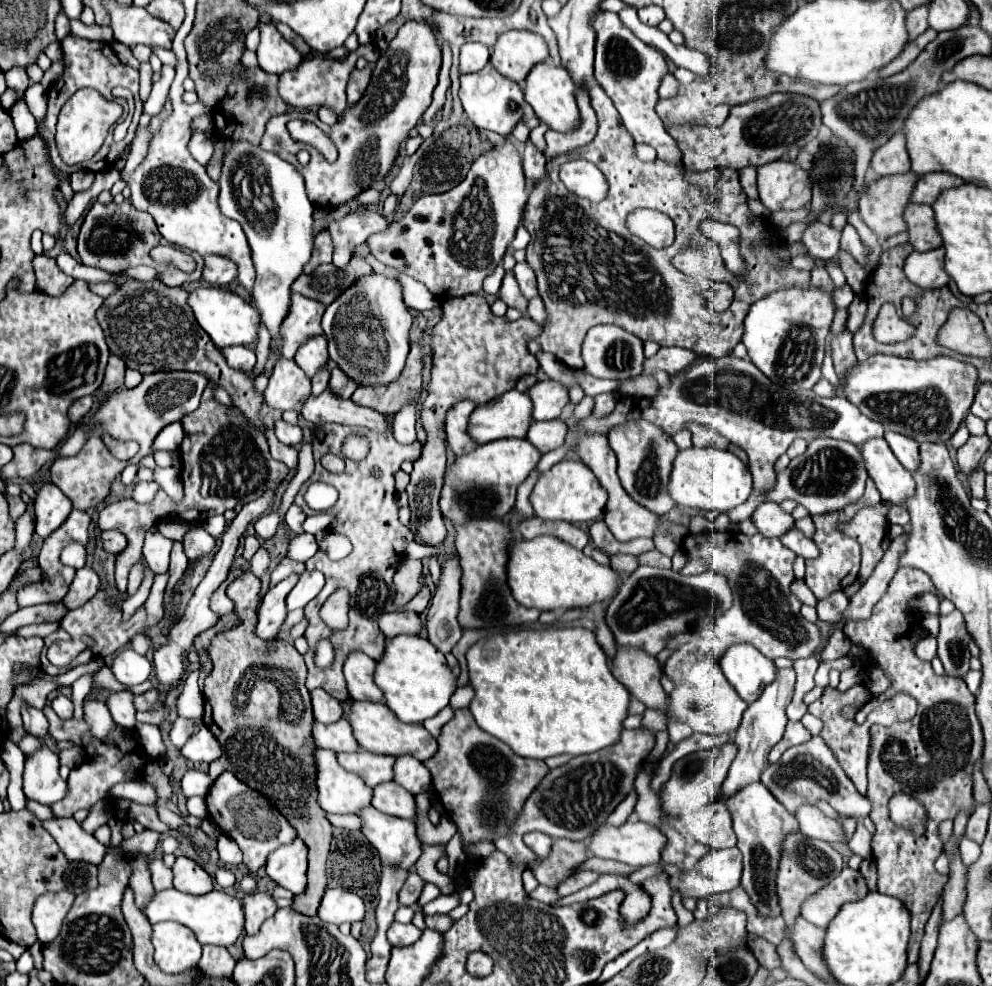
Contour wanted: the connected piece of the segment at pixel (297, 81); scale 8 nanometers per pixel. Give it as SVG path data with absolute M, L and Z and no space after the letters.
M373 43L361 45L356 51L350 52L344 60L332 60L332 58L306 58L300 62L300 66L292 72L284 72L278 82L278 94L280 98L300 110L310 110L310 108L320 108L320 106L330 106L338 116L348 108L346 104L346 82L348 76L356 64L359 57L364 57L369 63L375 64L380 57L379 51Z

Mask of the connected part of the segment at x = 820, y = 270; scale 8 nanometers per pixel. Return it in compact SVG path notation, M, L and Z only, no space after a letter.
M818 262L818 266L812 270L812 286L820 288L820 290L834 290L834 282L828 276L828 272L824 270L822 262Z

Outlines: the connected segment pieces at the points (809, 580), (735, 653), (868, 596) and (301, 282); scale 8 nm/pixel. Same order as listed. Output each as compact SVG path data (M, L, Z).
M872 480L866 482L866 492L864 496L860 498L860 502L852 504L852 506L846 506L844 510L840 512L832 512L832 514L822 514L822 516L812 516L814 524L816 524L816 534L814 534L814 542L820 550L820 556L814 558L814 560L806 560L806 576L804 576L804 582L808 584L808 588L814 592L814 596L820 600L820 598L826 598L830 592L834 590L842 590L844 586L852 584L856 578L858 578L858 568L860 568L860 544L854 540L854 538L848 538L844 532L840 532L838 524L842 522L840 516L854 516L856 510L864 508L864 504L880 504L882 498L880 498L880 492L878 488L874 486Z
M736 644L724 654L722 672L740 698L752 704L762 694L764 686L776 678L778 668L758 650L752 650L750 644Z
M908 530L898 538L890 540L890 546L884 558L874 568L874 574L862 584L862 588L850 598L850 606L846 608L842 620L866 620L874 608L874 604L884 596L892 576L898 570L900 554L904 554L904 538L908 538Z
M352 256L346 270L338 270L334 264L322 264L314 270L314 274L306 276L300 274L300 278L292 284L292 292L298 292L306 298L314 298L322 304L332 304L356 278L372 274L372 266L362 256Z

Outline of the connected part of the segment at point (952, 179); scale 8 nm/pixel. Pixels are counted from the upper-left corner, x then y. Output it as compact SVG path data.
M932 172L932 174L924 174L914 192L912 192L912 202L916 204L932 204L936 202L936 198L948 190L948 188L956 188L962 186L964 180L954 176L954 174L944 174L944 172Z

